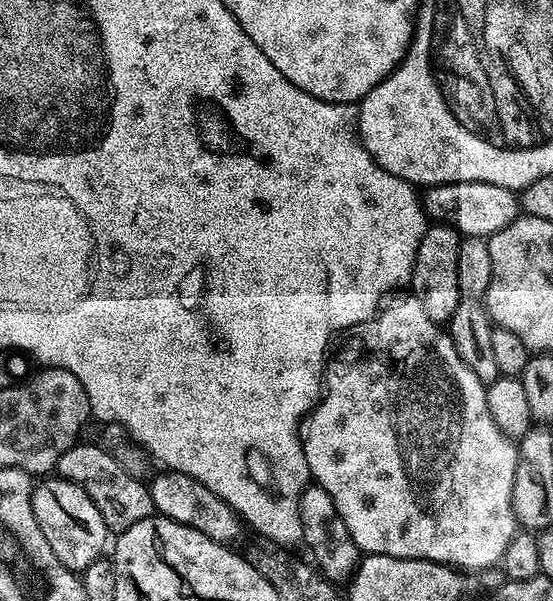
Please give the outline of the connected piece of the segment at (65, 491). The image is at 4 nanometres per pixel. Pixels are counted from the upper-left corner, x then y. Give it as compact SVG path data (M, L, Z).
M59 478L41 479L32 490L32 509L38 526L42 526L42 534L46 534L46 542L50 542L50 550L71 572L82 574L105 555L110 533L106 522L102 522L102 514L98 514L98 506L90 502L90 494L82 486Z

